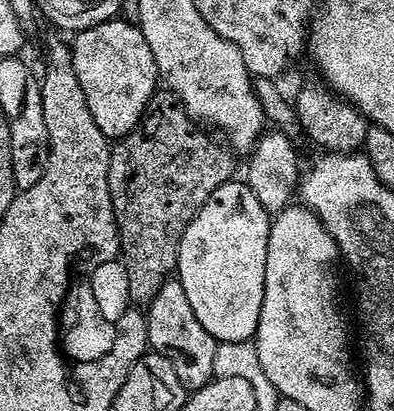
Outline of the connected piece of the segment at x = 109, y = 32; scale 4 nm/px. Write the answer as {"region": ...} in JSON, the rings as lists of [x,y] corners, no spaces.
{"region":[[[123,18],[104,20],[101,24],[86,28],[77,33],[72,40],[74,53],[74,73],[80,82],[80,90],[84,90],[84,102],[88,110],[92,110],[92,118],[96,126],[108,138],[121,138],[130,133],[138,125],[148,98],[159,87],[158,67],[152,58],[152,50],[148,50],[148,42],[144,42],[144,34],[137,23],[130,24]]]}

